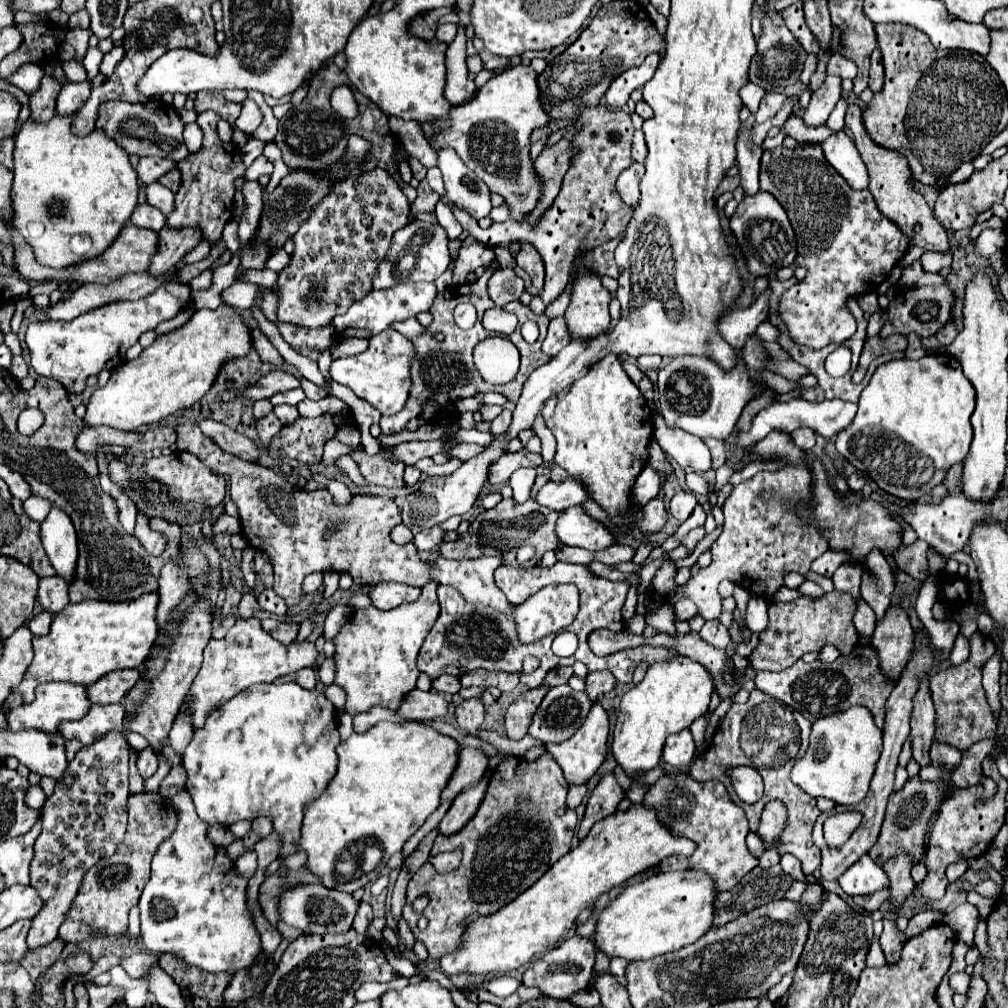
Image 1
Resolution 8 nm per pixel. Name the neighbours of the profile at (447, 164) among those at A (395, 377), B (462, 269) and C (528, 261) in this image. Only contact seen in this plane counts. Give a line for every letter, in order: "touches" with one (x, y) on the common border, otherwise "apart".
A: apart
B: apart
C: apart

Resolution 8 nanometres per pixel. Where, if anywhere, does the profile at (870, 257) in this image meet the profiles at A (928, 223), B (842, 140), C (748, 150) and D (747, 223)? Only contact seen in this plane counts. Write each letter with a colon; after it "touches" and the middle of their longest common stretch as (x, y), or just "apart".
A: touches (886, 216)
B: touches (838, 171)
C: touches (760, 170)
D: touches (788, 219)

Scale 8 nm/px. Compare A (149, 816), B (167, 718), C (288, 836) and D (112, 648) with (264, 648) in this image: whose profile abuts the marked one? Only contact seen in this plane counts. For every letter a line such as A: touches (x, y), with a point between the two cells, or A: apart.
A: apart
B: touches (199, 667)
C: touches (233, 697)
D: apart

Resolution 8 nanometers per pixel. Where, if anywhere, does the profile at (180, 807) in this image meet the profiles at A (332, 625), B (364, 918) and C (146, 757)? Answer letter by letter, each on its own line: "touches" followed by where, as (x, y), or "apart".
A: apart
B: apart
C: apart

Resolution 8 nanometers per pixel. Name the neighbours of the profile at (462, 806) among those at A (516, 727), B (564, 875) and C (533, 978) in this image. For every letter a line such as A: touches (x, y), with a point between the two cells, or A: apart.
A: apart
B: apart
C: apart

